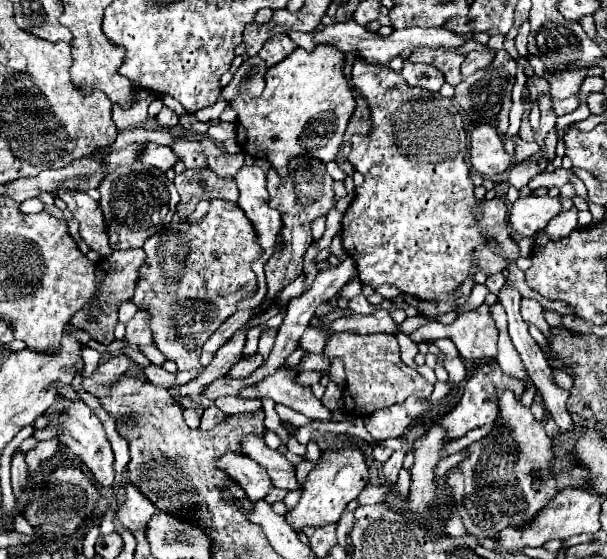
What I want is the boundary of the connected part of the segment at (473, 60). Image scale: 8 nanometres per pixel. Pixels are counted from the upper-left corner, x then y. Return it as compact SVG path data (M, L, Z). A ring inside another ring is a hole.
M490 48L468 52L468 56L466 56L464 64L462 64L462 76L464 76L464 78L468 78L468 76L472 76L476 70L486 68L488 64L492 64L494 56L496 56L496 52L494 52L494 50L490 50Z

